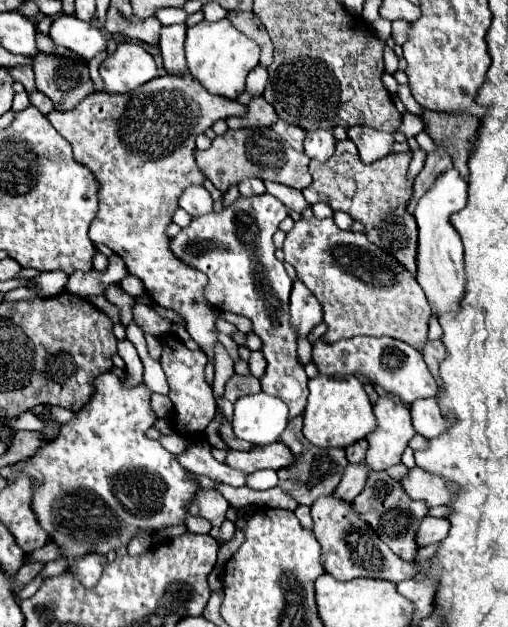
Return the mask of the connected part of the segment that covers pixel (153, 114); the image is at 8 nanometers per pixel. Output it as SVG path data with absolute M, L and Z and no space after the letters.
M165 74L165 76L153 78L153 82L147 82L145 86L139 86L137 90L129 94L119 96L119 94L95 92L83 98L75 106L75 110L71 112L53 110L47 116L53 128L73 146L73 158L79 164L87 166L99 182L99 212L89 226L91 242L109 246L115 254L119 254L125 260L129 272L143 280L147 294L159 306L179 312L187 322L189 336L199 344L199 348L209 358L213 358L215 354L213 350L219 344L217 328L215 328L215 320L219 318L219 312L203 298L207 276L199 270L185 266L181 260L177 260L171 254L165 228L171 222L171 216L177 208L177 200L181 192L187 186L203 184L205 180L203 172L199 170L193 158L197 134L211 128L219 118L243 116L243 114L245 114L243 104L223 98L223 96L213 96L191 74L185 74L185 78Z

